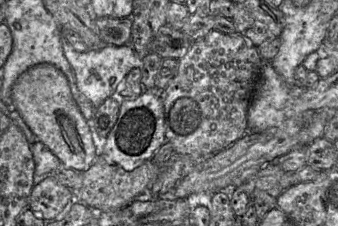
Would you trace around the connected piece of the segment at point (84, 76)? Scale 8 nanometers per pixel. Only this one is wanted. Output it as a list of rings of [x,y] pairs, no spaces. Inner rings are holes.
[[[62,36],[64,55],[71,65],[78,90],[97,108],[107,98],[117,96],[117,89],[127,74],[135,67],[141,67],[141,59],[130,44],[122,46],[103,45],[86,52],[76,51]]]

